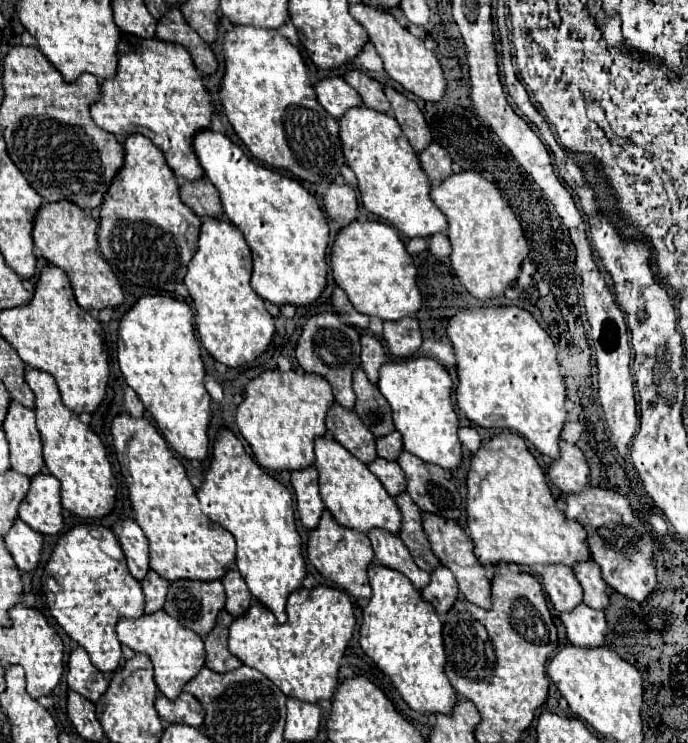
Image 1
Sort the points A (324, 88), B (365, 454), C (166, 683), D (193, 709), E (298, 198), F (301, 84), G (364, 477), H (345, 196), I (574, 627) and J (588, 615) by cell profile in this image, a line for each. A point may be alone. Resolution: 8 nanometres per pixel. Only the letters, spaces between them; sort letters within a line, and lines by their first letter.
A
B
C
D
E
F
G
H
I J

